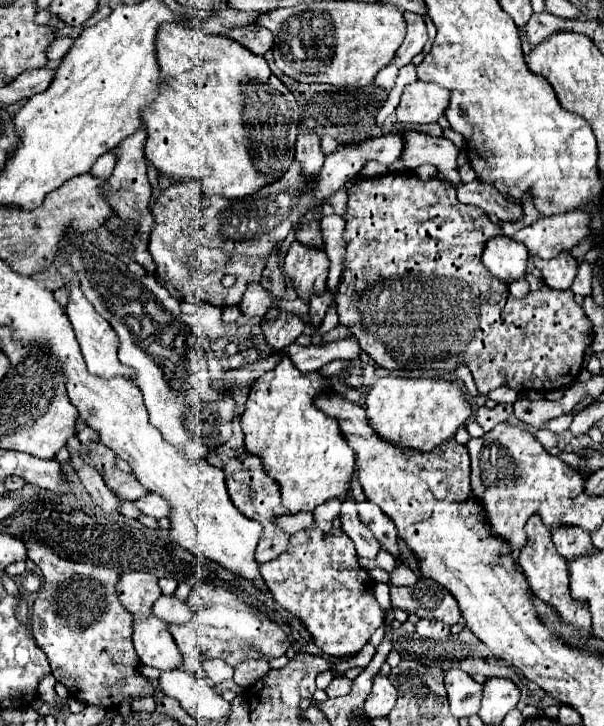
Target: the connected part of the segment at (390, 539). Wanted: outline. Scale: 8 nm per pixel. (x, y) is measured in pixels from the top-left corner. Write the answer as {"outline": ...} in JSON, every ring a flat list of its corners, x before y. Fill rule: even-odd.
{"outline":[[367,500,357,504,357,512,359,512,361,522,373,532,373,536,377,538,381,548,387,550,399,562,401,550,397,546,397,530,395,530,395,524,391,522,391,518,387,518,383,514,383,510,379,510,379,506,375,506,373,502,367,502]]}

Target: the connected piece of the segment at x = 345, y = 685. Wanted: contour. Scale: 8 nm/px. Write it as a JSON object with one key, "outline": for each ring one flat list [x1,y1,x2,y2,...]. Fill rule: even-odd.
{"outline":[[335,676,333,682,325,688,325,692,327,692,329,698,345,696,345,694,349,694,349,690,351,690,351,680,347,680,347,678,343,678,343,676]]}

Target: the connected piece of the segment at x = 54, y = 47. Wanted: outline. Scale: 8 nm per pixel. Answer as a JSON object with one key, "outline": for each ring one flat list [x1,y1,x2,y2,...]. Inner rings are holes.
{"outline":[[55,38,47,48,47,60,61,60,73,46,71,38]]}

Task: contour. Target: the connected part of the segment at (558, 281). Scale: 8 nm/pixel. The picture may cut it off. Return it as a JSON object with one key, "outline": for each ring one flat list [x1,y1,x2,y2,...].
{"outline":[[563,250,563,254,559,254,551,260,533,258,533,262,543,272,545,284,555,290,567,290,577,276,577,260,567,250]]}

